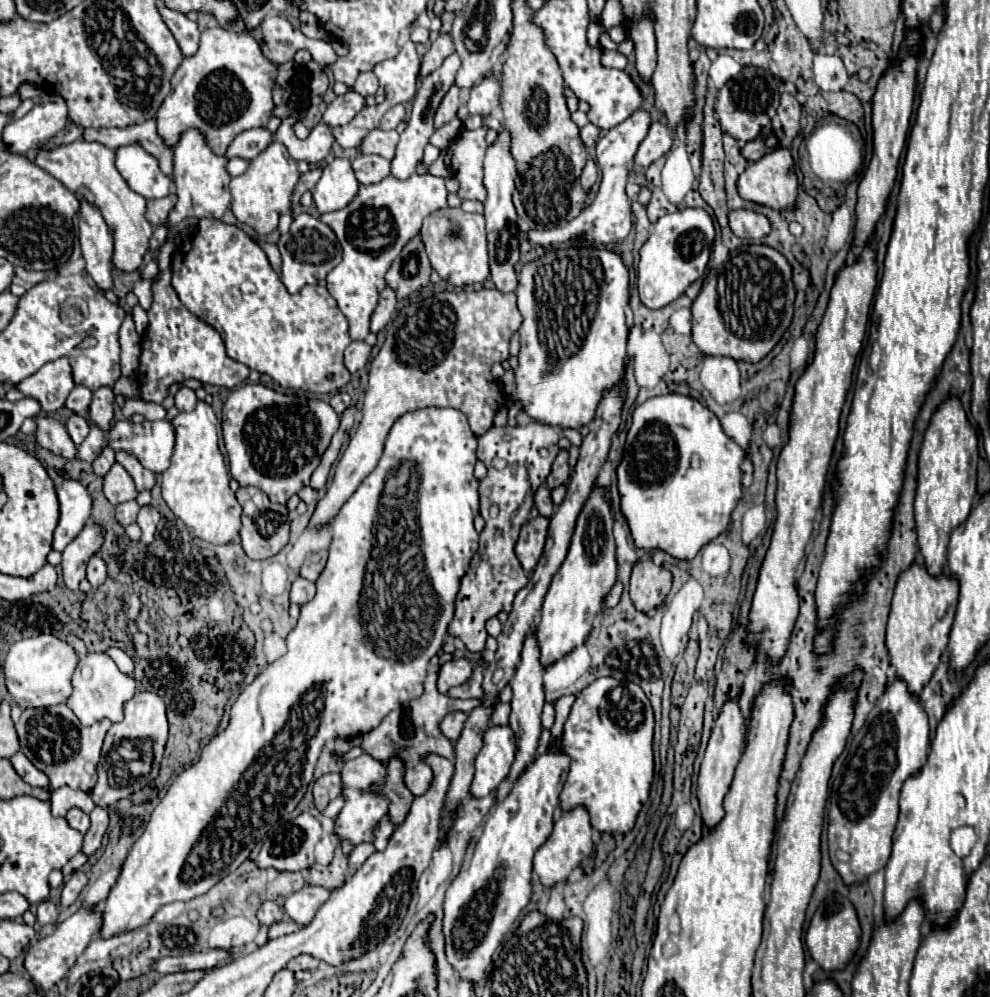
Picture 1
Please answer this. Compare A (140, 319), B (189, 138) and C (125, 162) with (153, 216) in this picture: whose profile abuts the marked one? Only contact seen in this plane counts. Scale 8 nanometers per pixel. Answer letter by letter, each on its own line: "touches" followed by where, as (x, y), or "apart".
A: apart
B: touches (173, 205)
C: touches (160, 197)

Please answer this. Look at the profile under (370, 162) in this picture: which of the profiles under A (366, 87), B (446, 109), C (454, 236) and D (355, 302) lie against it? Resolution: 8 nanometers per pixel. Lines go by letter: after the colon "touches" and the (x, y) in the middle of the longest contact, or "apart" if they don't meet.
A: apart
B: apart
C: apart
D: touches (374, 182)

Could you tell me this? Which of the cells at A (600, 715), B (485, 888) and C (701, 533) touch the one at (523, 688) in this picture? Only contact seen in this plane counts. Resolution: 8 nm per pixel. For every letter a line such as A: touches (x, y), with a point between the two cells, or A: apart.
A: apart
B: touches (524, 770)
C: apart

